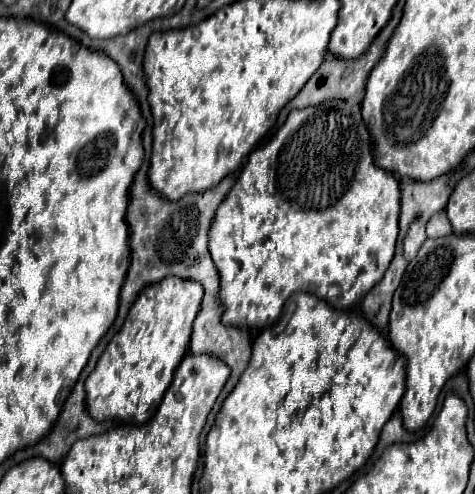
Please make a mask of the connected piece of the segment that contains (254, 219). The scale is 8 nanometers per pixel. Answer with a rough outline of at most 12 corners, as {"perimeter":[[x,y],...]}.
{"perimeter":[[361,107],[291,111],[211,223],[227,325],[359,303],[399,183]]}

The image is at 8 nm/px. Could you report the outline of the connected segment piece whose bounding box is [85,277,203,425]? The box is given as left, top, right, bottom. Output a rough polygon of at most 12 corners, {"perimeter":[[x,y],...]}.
{"perimeter":[[203,287],[131,303],[85,381],[97,421],[147,423],[189,349]]}

